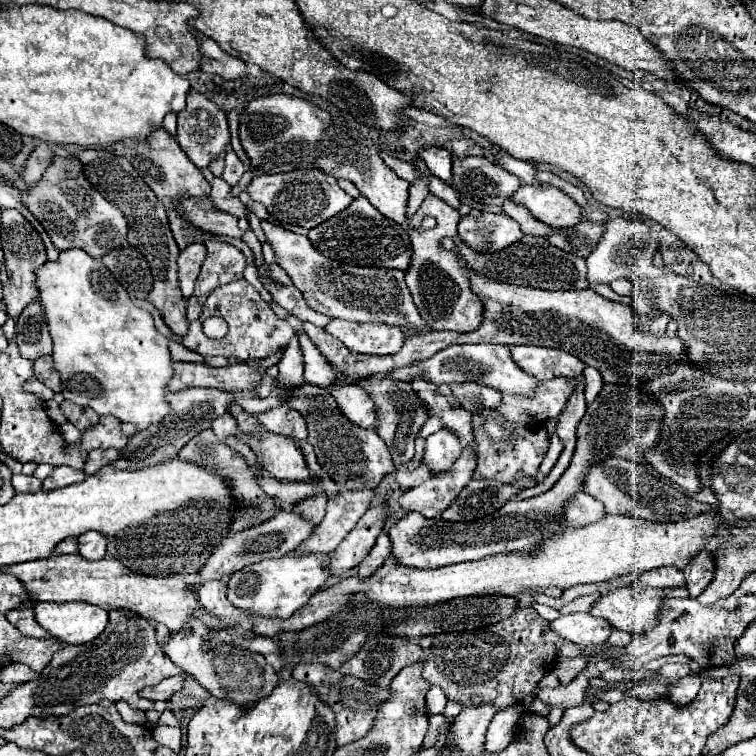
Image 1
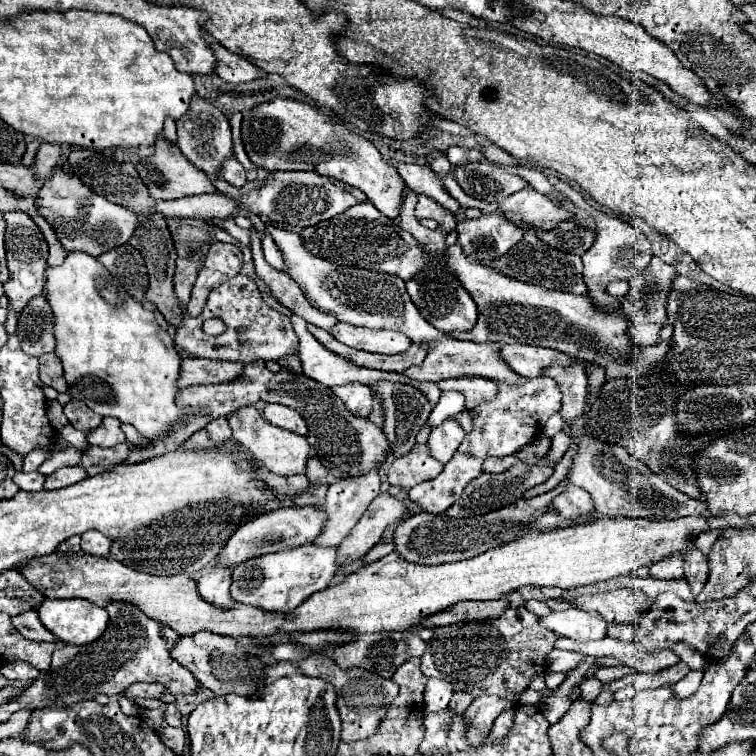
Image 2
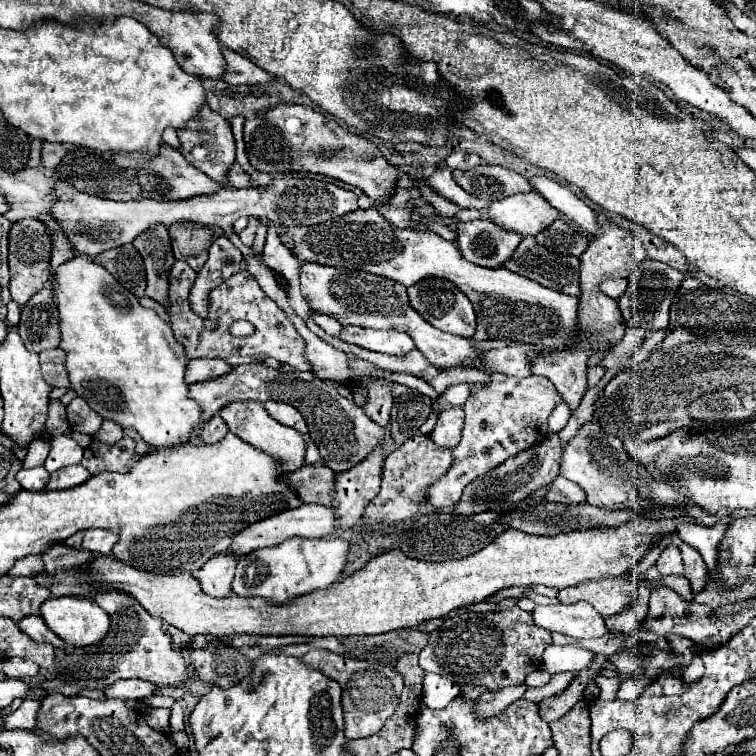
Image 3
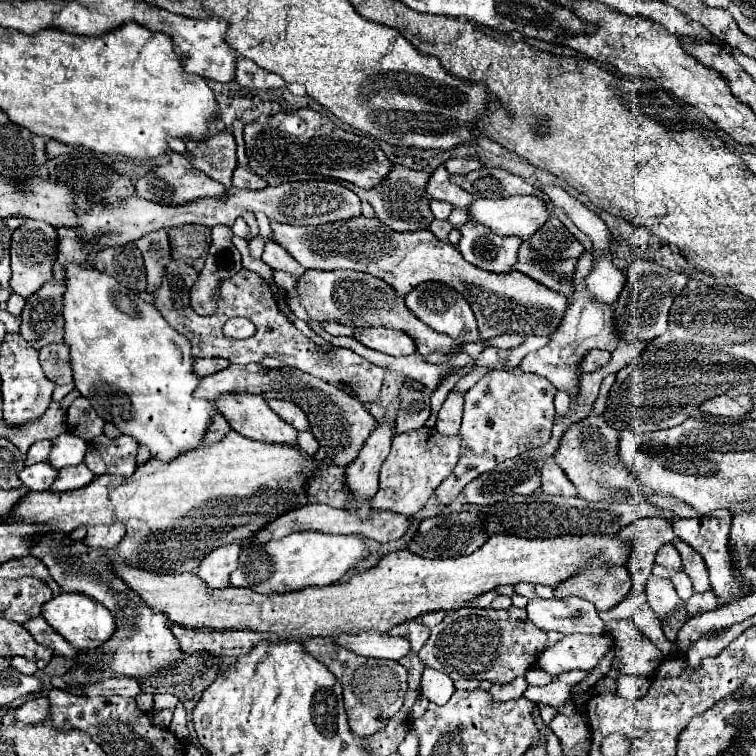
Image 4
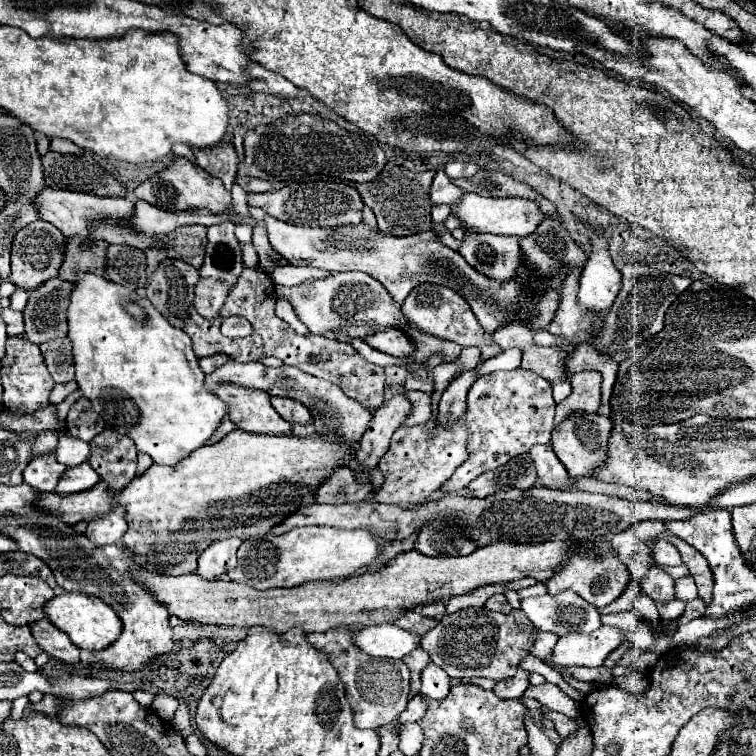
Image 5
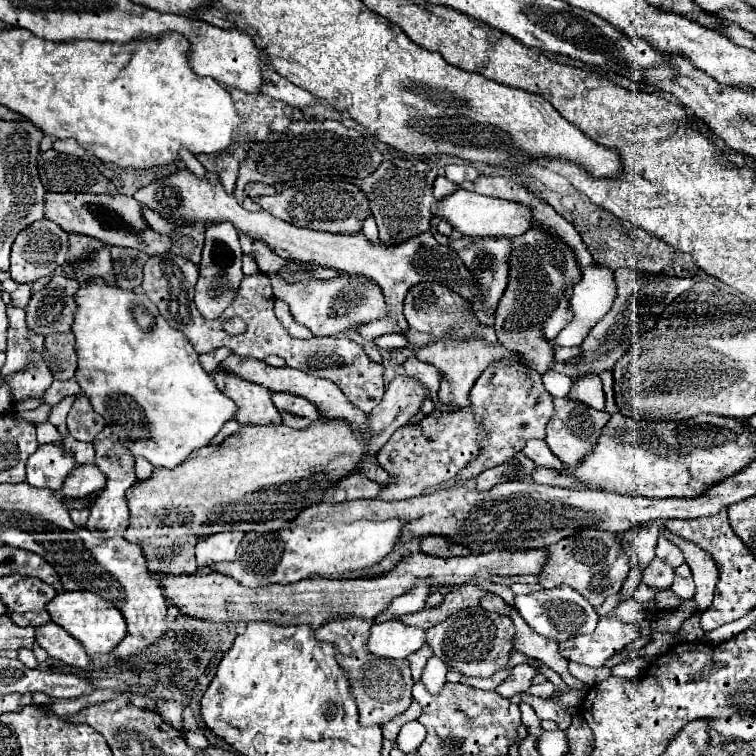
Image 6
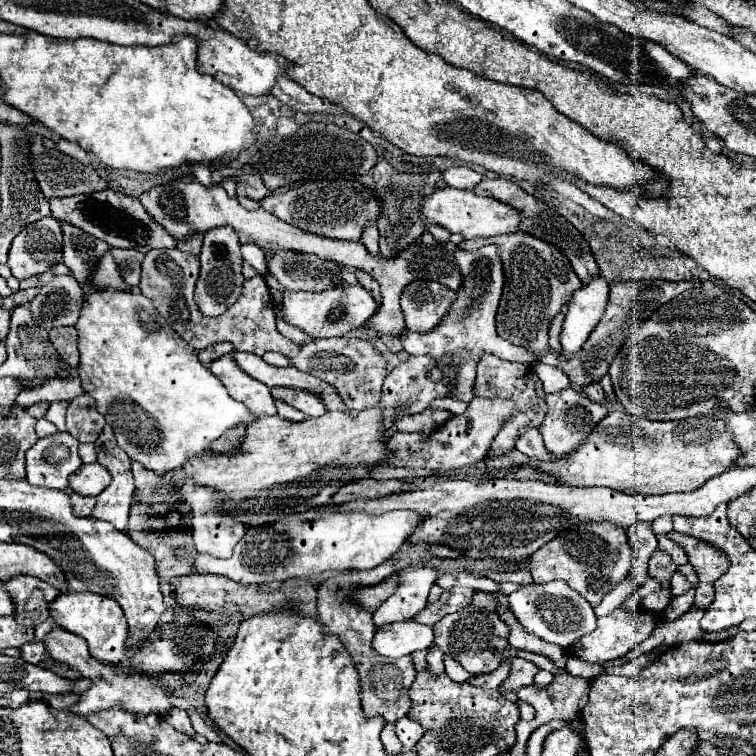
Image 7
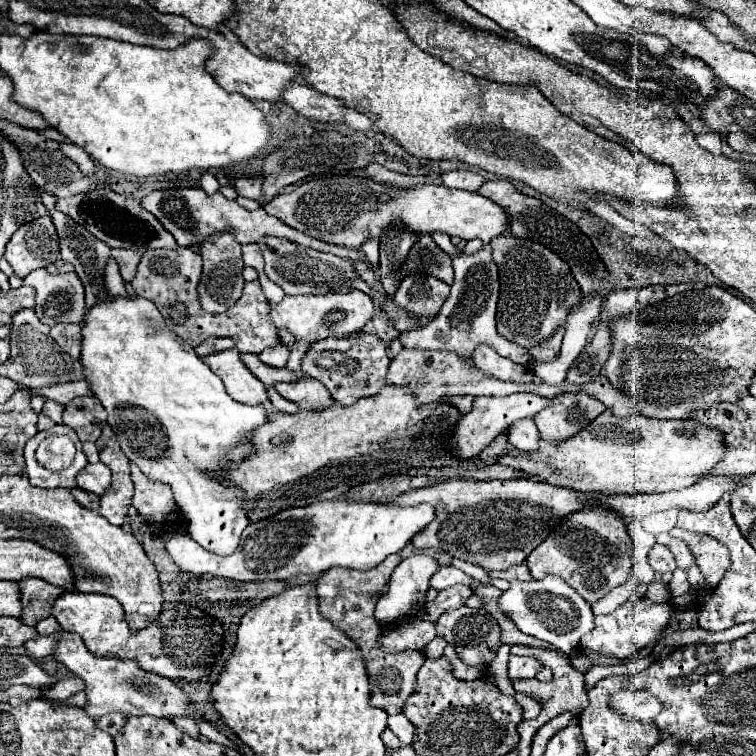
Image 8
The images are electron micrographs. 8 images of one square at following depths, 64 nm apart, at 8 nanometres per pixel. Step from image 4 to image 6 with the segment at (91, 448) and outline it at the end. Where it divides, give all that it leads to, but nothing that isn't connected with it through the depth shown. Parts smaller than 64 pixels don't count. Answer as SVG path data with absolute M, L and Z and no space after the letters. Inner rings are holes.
M104 428L96 438L94 438L94 450L96 450L96 460L94 464L100 468L100 472L106 476L106 486L100 492L100 496L96 498L94 506L90 508L90 518L88 518L88 530L100 530L100 532L108 532L106 538L112 536L122 536L124 530L128 528L128 506L126 506L126 490L136 482L134 476L134 456L128 450L128 446L124 446L120 442L120 438L110 430Z

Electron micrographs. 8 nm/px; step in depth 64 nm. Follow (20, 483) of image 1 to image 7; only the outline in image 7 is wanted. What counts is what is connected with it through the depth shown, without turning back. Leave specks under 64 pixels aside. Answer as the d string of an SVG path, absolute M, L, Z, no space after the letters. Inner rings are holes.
M58 432L54 436L42 438L36 442L32 450L26 454L26 480L32 486L48 486L56 490L68 488L68 476L76 472L82 466L78 456L78 440L70 438L68 432ZM52 444L62 444L70 450L70 456L58 464L50 464L44 458L44 450L48 450Z

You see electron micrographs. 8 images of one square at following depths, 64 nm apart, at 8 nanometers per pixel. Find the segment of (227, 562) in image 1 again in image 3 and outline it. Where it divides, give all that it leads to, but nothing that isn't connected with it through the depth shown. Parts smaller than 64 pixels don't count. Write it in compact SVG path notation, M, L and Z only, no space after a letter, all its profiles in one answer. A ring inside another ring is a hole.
M302 504L298 508L286 510L282 514L268 516L260 522L254 522L252 526L246 526L244 530L240 530L232 538L232 544L230 544L228 552L234 554L234 556L246 556L246 554L250 554L254 550L260 550L260 548L278 546L288 538L324 538L326 534L330 534L334 530L334 522L336 522L336 518L334 518L332 508L322 506L322 504Z

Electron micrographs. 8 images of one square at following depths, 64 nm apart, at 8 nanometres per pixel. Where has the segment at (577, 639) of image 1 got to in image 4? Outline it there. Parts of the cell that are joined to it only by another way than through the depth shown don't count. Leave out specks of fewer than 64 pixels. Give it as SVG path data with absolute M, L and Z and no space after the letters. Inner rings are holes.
M566 598L566 600L532 600L528 606L528 618L544 632L548 630L556 630L562 634L604 634L606 632L606 624L600 620L596 608L580 598Z

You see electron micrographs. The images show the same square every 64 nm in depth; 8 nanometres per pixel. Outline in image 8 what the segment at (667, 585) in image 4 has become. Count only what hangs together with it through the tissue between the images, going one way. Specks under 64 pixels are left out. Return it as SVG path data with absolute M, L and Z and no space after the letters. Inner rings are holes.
M656 544L652 548L652 552L648 554L648 560L650 560L650 566L652 566L654 572L664 574L664 572L674 572L676 570L676 562L674 562L672 552L662 544Z

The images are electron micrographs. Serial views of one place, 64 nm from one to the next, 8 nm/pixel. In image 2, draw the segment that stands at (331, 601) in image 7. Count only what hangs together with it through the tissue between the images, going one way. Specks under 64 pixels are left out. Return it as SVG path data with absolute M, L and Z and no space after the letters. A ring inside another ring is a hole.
M304 658L296 662L296 666L304 676L322 678L324 682L334 686L336 708L342 720L342 742L354 742L372 736L378 730L380 718L384 718L388 704L392 702L392 698L396 698L396 684L392 680L384 680L378 674L368 674L366 670L340 670L340 666L336 666L332 658Z

